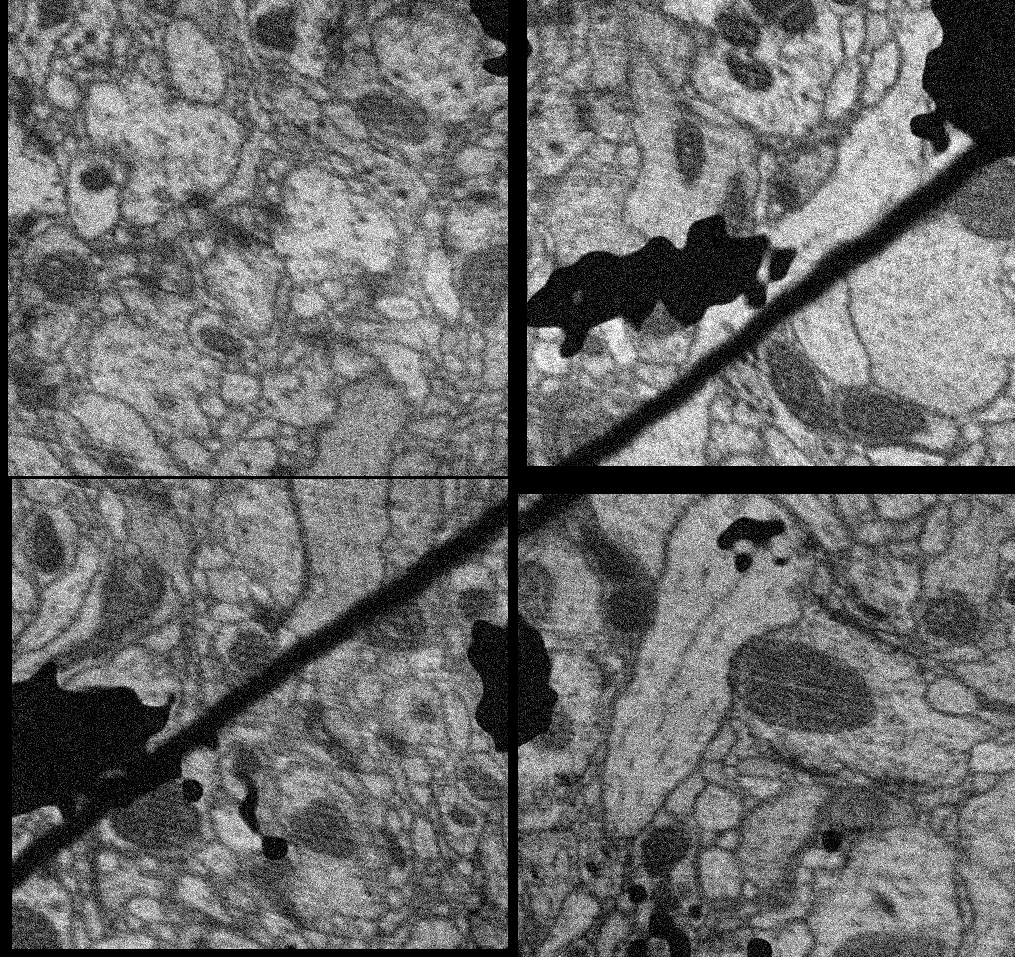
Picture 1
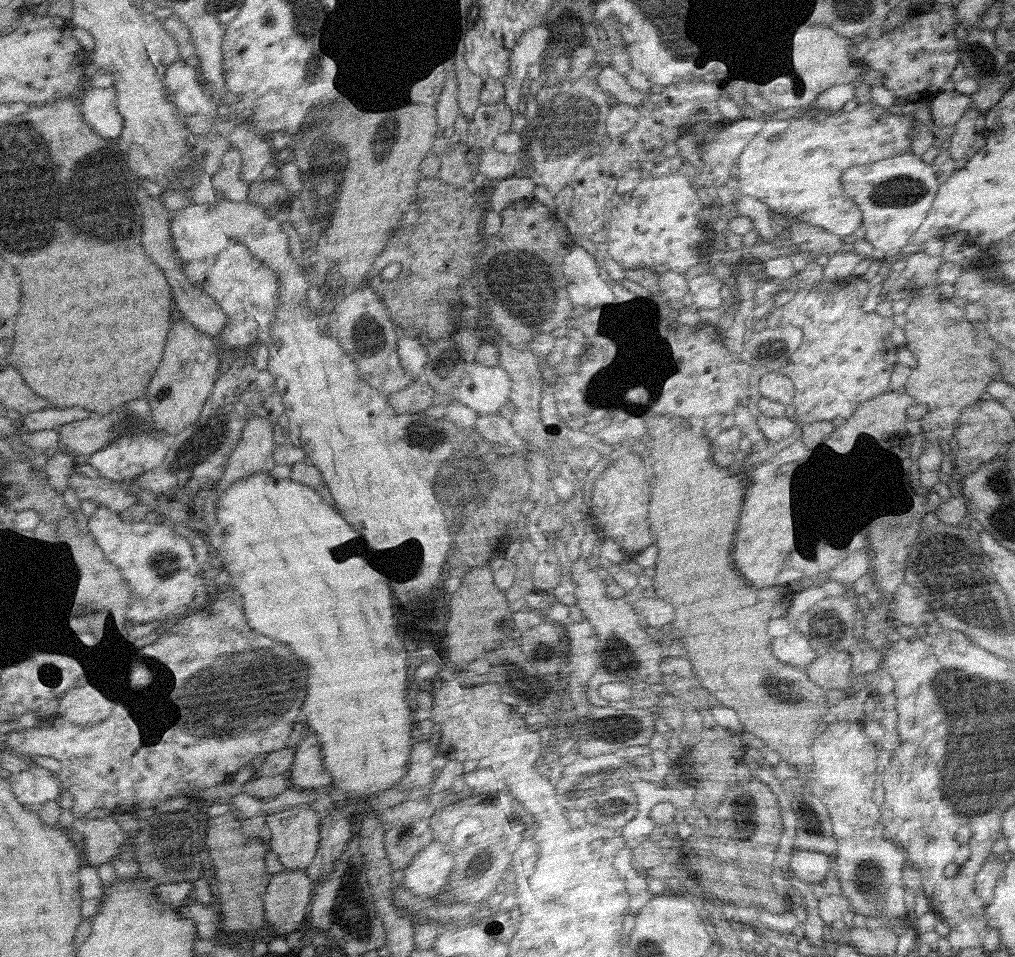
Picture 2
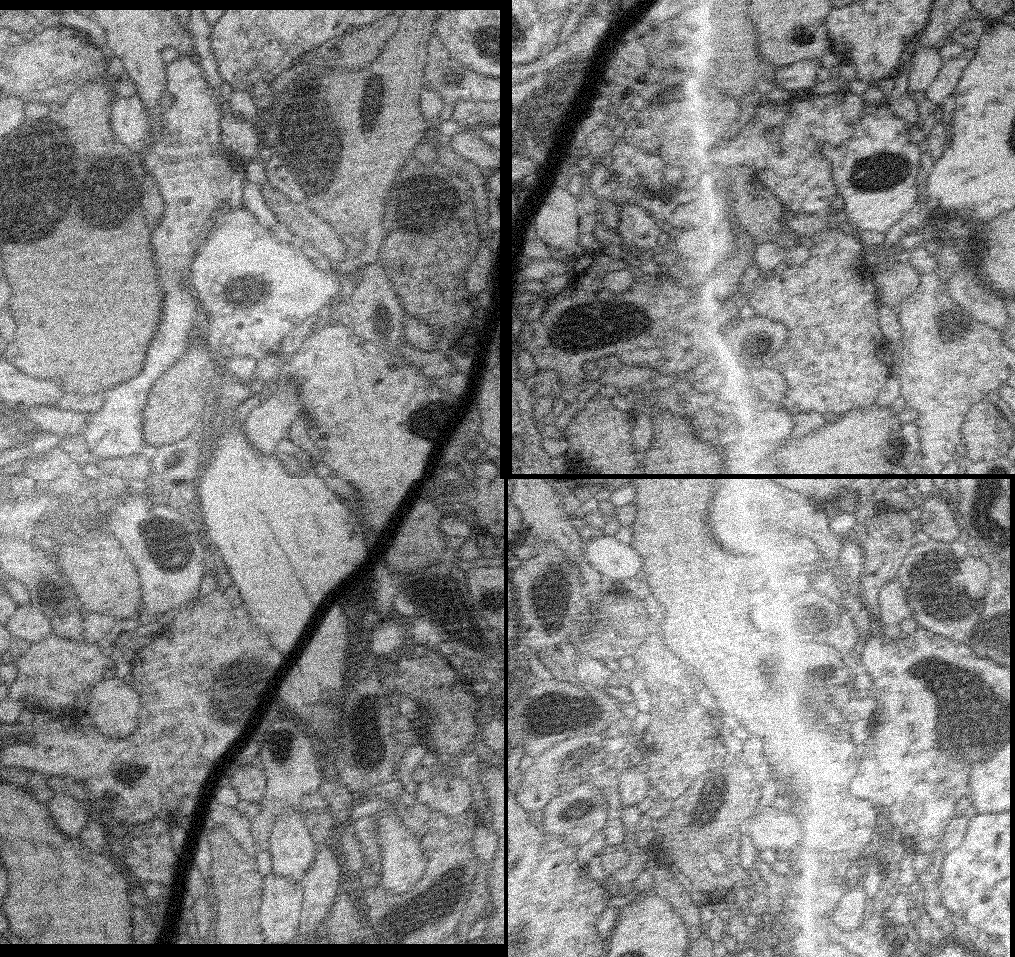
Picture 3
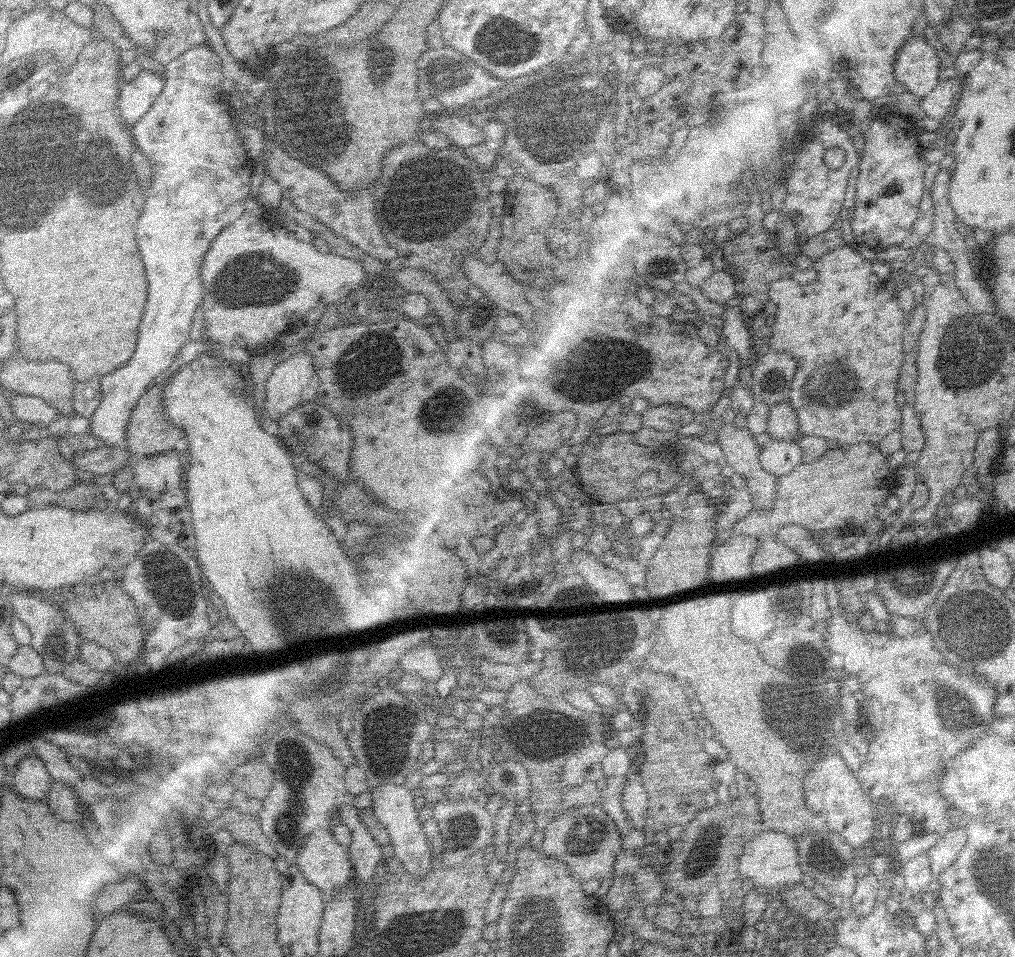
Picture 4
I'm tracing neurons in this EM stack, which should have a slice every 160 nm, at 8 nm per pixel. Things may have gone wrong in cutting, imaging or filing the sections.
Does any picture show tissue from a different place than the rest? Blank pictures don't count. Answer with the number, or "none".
none

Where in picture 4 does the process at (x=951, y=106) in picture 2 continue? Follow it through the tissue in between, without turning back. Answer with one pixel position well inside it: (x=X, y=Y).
(x=916, y=65)

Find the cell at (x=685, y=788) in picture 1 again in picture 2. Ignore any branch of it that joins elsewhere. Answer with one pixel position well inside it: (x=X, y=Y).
(x=334, y=835)

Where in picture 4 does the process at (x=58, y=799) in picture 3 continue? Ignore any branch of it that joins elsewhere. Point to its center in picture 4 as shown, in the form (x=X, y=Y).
(x=30, y=780)

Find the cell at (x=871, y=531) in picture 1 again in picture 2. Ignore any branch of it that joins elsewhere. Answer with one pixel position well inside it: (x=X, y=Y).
(x=109, y=494)

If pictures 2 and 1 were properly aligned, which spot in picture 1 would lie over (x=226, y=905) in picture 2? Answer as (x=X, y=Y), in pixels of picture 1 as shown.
(x=785, y=877)

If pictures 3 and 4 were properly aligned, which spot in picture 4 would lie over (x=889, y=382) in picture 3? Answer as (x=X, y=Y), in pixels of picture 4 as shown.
(x=902, y=414)

